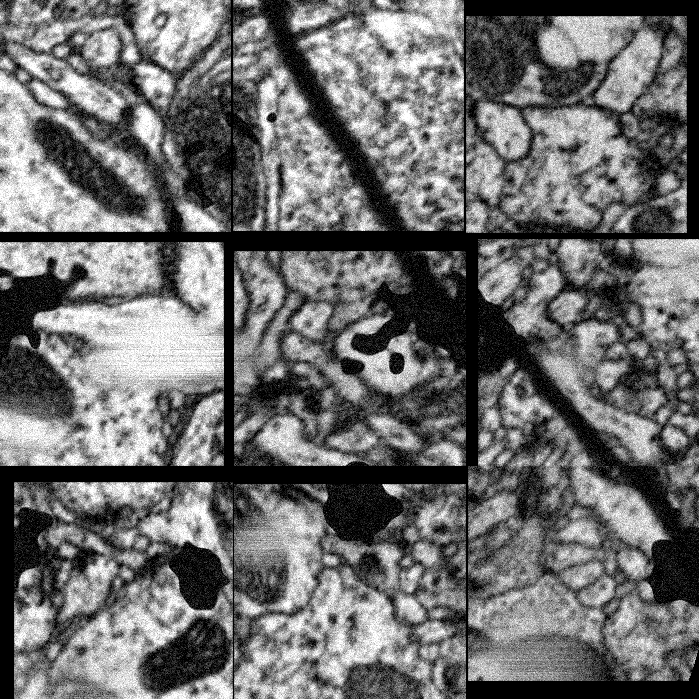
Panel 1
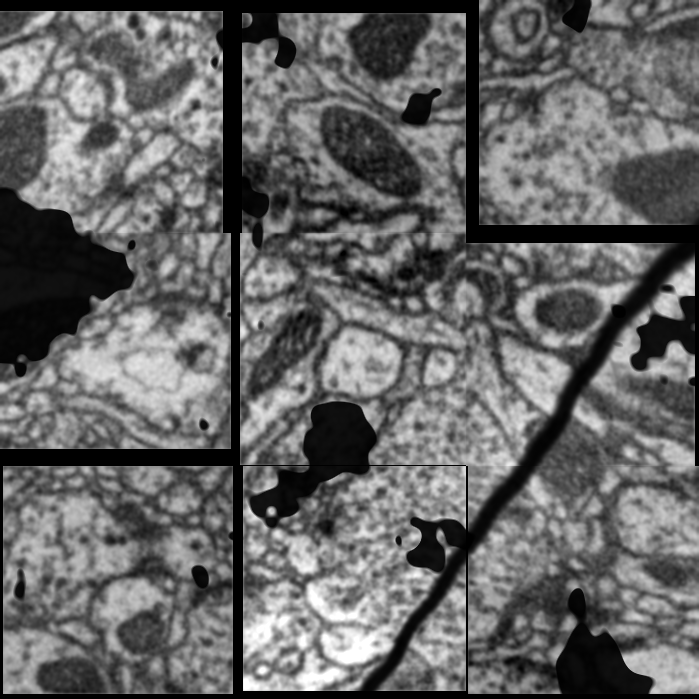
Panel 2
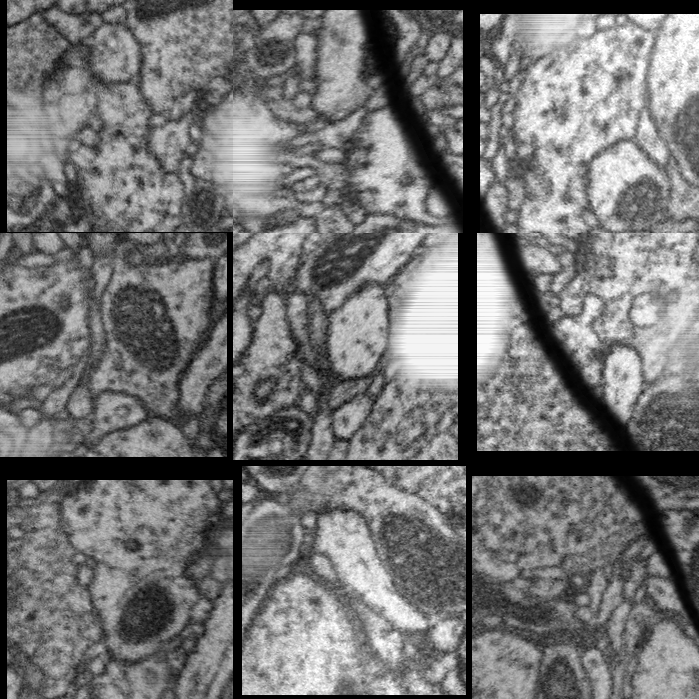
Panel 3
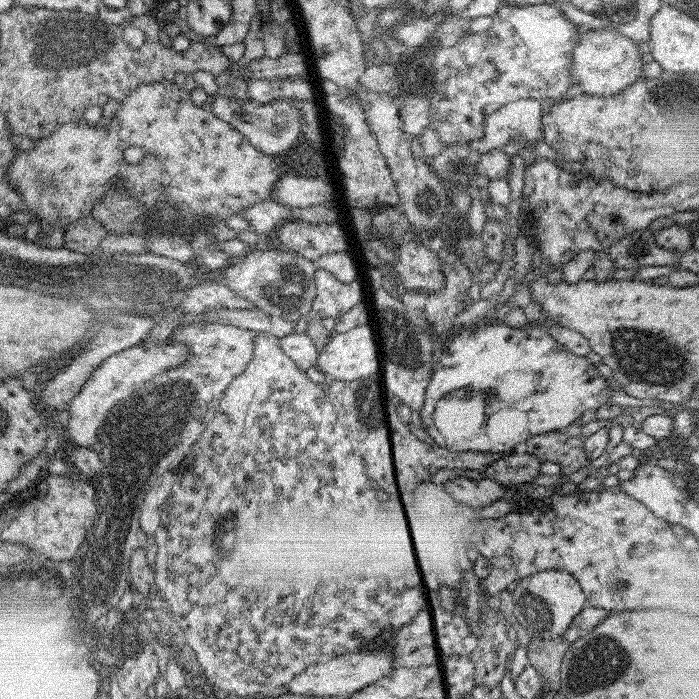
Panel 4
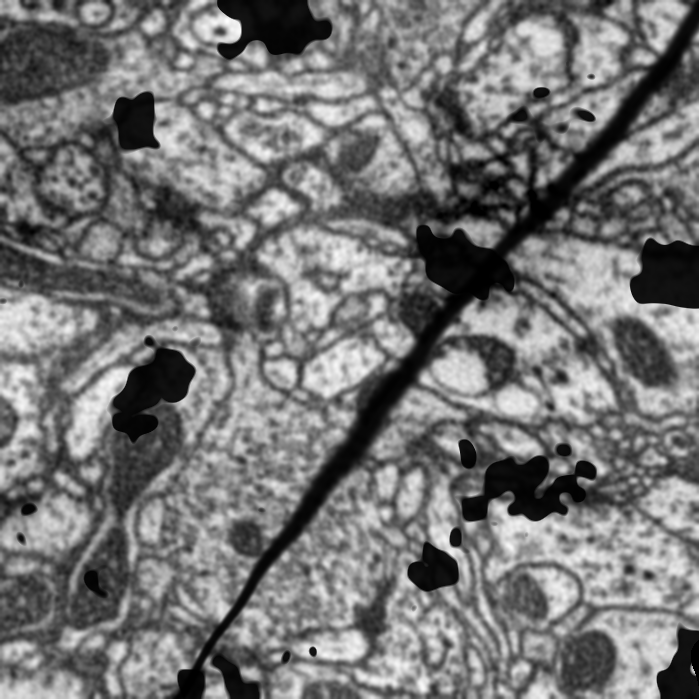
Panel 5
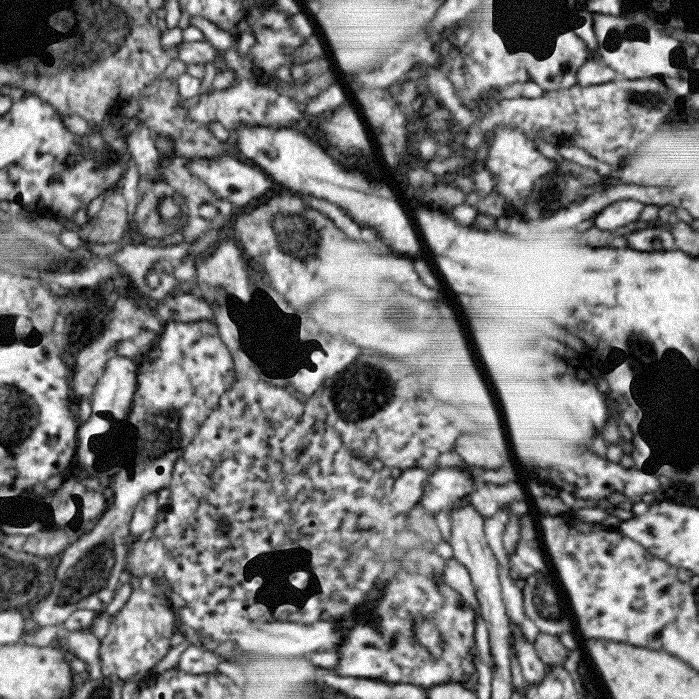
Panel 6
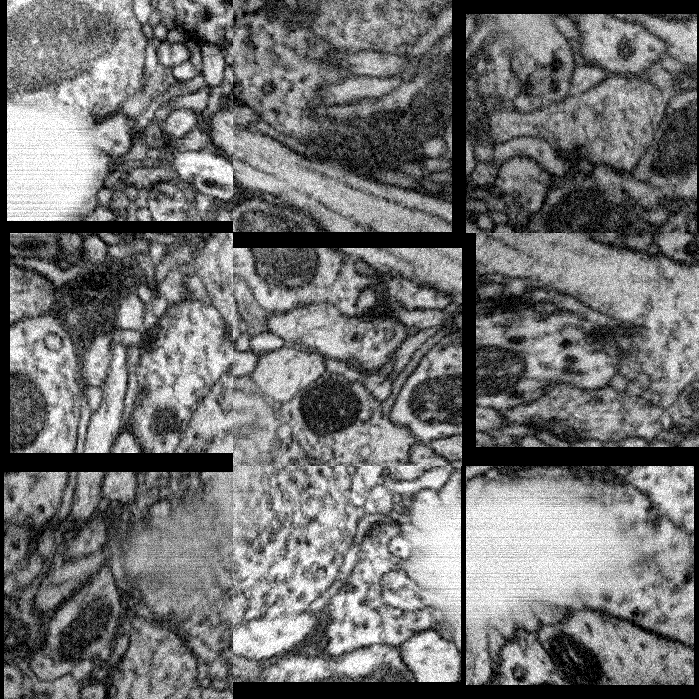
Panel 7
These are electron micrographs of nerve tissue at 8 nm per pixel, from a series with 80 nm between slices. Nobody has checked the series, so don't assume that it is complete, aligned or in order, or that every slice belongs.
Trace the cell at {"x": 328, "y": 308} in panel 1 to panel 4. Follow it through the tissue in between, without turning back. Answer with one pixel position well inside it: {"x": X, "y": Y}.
{"x": 300, "y": 347}

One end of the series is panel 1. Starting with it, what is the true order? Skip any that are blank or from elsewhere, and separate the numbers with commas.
1, 2, 3, 4, 5, 6, 7

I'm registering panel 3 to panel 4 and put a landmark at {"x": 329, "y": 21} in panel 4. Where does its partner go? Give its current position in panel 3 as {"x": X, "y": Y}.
{"x": 36, "y": 289}

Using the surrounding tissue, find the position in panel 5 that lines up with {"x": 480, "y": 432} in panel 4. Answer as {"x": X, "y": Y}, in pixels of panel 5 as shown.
{"x": 489, "y": 393}

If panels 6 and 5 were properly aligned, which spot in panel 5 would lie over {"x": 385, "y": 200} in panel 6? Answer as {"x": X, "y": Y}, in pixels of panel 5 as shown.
{"x": 392, "y": 210}

